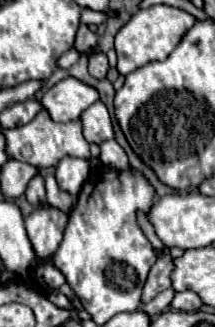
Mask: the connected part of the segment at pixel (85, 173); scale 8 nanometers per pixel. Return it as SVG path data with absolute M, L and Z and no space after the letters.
M63 157L55 169L55 179L61 191L77 195L89 177L89 161L77 157Z

